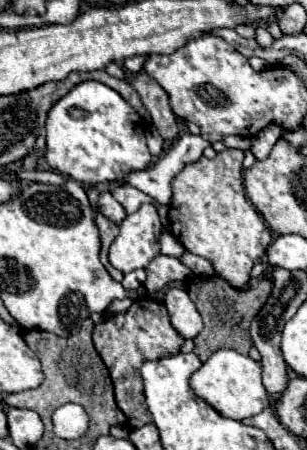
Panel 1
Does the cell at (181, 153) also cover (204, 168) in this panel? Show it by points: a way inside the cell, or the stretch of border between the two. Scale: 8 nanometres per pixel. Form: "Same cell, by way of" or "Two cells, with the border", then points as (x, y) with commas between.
Two cells, with the border (169, 205), (172, 197), (171, 183), (175, 175), (185, 165), (197, 162), (203, 156)

